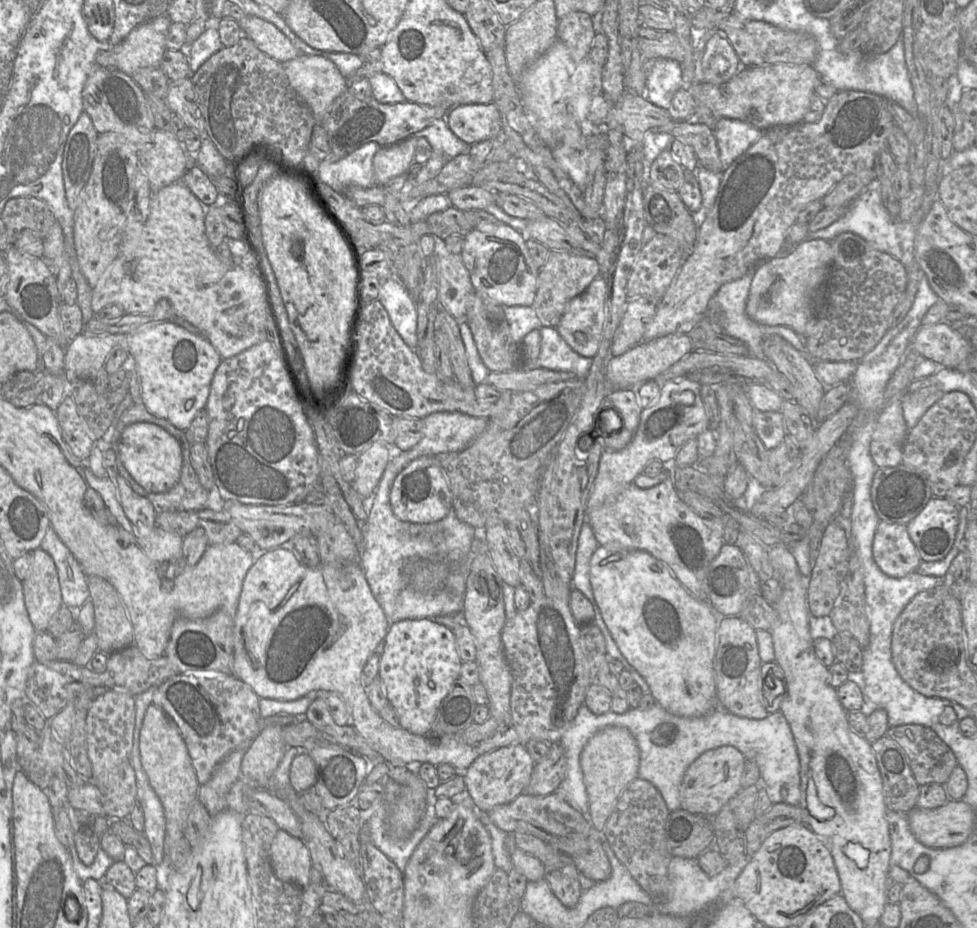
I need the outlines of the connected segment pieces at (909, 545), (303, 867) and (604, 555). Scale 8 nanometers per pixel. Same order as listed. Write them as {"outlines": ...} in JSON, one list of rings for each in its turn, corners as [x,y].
{"outlines":[[[[885,521],[876,529],[873,556],[879,568],[893,578],[916,572],[922,562],[907,525]]],[[[279,829],[270,847],[270,863],[275,875],[303,890],[310,883],[312,860],[305,843]]],[[[597,546],[590,560],[590,582],[594,598],[601,612],[602,618],[619,650],[638,673],[646,680],[650,687],[650,694],[657,704],[668,712],[682,717],[700,717],[716,708],[717,696],[714,679],[714,656],[716,648],[716,631],[720,617],[712,608],[708,600],[697,600],[675,578],[669,567],[643,550],[625,550],[623,548],[608,549]]]]}

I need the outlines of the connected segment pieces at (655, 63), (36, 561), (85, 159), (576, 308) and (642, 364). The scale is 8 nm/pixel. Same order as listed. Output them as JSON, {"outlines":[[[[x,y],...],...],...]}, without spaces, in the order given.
{"outlines":[[[[658,58],[649,61],[646,79],[646,99],[655,106],[669,110],[674,94],[685,86],[682,65],[671,59]]],[[[40,547],[32,553],[32,565],[28,576],[22,581],[25,606],[36,632],[45,632],[51,618],[63,605],[55,564]]],[[[81,113],[64,146],[62,171],[69,208],[75,212],[92,171],[98,133],[87,113]]],[[[599,275],[581,294],[569,301],[556,327],[566,343],[583,357],[593,358],[598,351],[606,318],[607,297],[607,280],[603,275]]],[[[669,334],[649,341],[642,341],[620,356],[612,356],[607,363],[606,379],[611,390],[627,389],[654,380],[692,351],[687,334]]]]}

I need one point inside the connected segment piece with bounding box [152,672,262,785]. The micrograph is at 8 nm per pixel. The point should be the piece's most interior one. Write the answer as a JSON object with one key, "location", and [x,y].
{"location":[216,713]}

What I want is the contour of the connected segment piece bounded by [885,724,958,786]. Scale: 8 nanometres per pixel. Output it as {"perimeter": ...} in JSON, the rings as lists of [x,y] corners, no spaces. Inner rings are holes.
{"perimeter":[[[919,724],[888,727],[886,734],[904,750],[917,783],[945,784],[958,765],[952,750],[930,728]]]}

